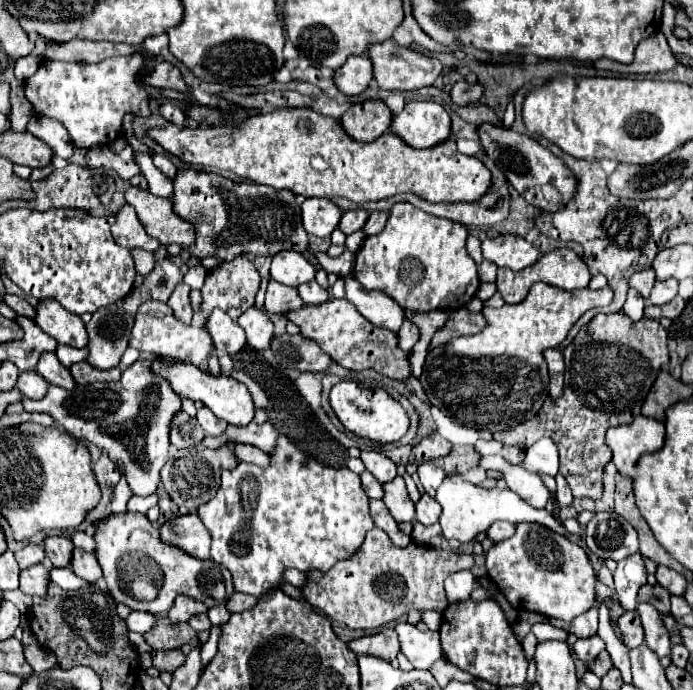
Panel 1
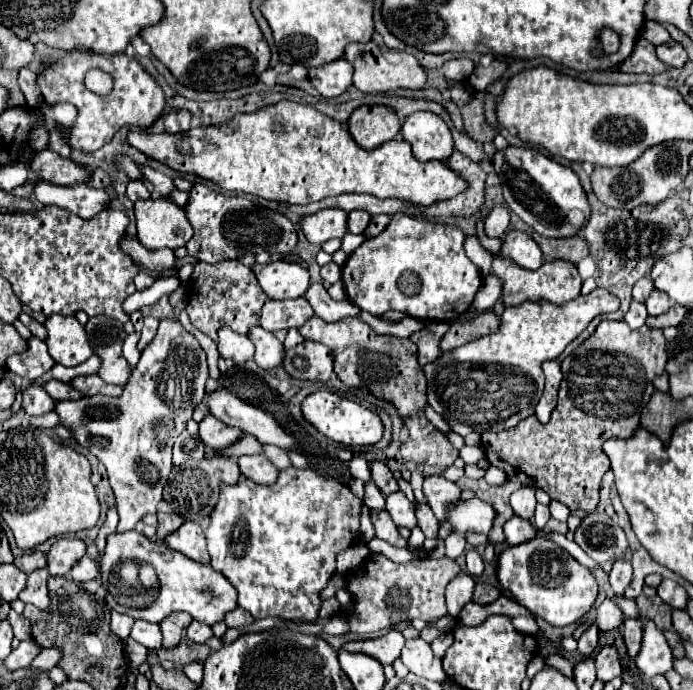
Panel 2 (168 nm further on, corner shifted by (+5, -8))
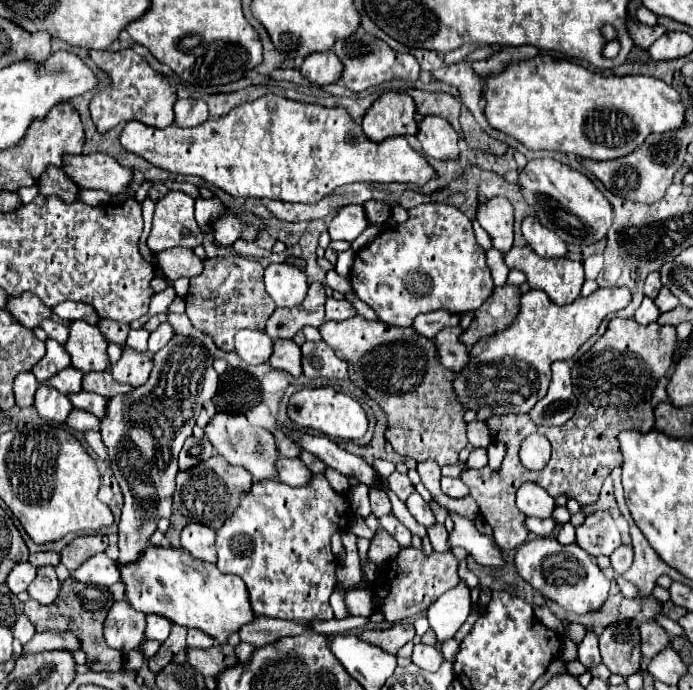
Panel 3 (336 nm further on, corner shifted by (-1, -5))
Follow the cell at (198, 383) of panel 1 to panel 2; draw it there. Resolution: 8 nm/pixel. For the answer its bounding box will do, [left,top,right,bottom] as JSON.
[204,388,298,450]

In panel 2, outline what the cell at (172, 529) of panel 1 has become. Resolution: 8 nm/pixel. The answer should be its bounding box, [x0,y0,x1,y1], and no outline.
[166,522,210,564]

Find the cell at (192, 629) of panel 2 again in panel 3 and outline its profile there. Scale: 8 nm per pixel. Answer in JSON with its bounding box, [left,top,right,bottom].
[188,629,214,649]

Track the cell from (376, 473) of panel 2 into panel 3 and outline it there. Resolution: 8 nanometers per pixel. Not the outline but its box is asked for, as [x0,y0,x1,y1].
[388,471,416,501]

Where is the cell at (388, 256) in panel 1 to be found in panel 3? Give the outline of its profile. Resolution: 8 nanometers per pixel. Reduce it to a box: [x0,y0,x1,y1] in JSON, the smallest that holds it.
[350,203,494,327]

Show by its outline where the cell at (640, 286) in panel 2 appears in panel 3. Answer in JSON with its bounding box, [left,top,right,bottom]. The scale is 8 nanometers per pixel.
[644,271,662,299]

